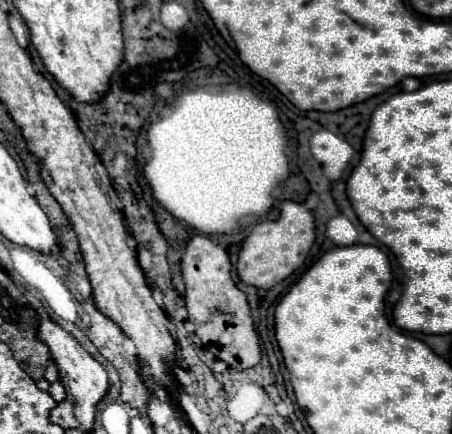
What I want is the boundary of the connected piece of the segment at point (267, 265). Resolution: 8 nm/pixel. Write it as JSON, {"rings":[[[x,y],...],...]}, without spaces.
{"rings":[[[283,201],[279,207],[279,217],[259,221],[253,227],[251,235],[245,239],[239,251],[237,273],[241,281],[247,285],[253,285],[257,289],[271,289],[283,279],[287,279],[299,265],[303,265],[313,243],[315,243],[313,213],[303,203]]]}

